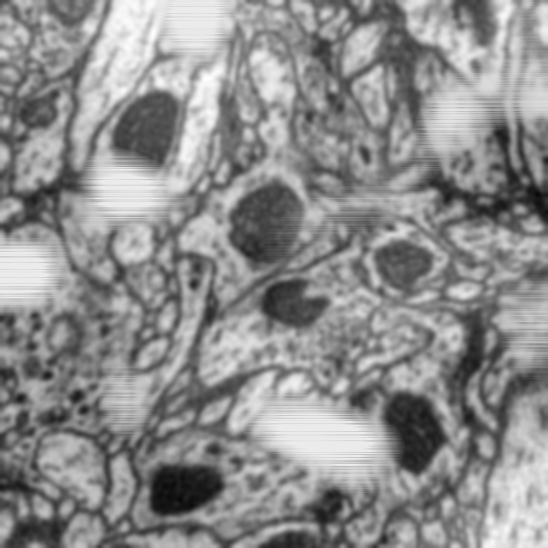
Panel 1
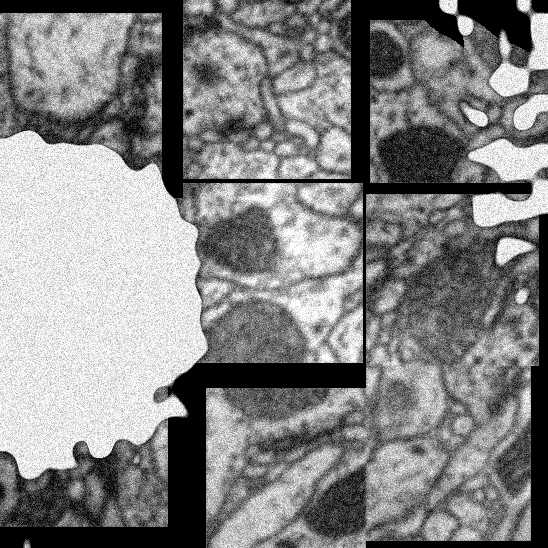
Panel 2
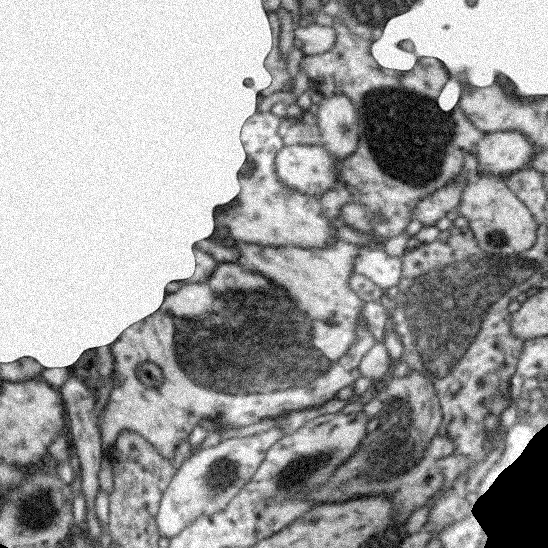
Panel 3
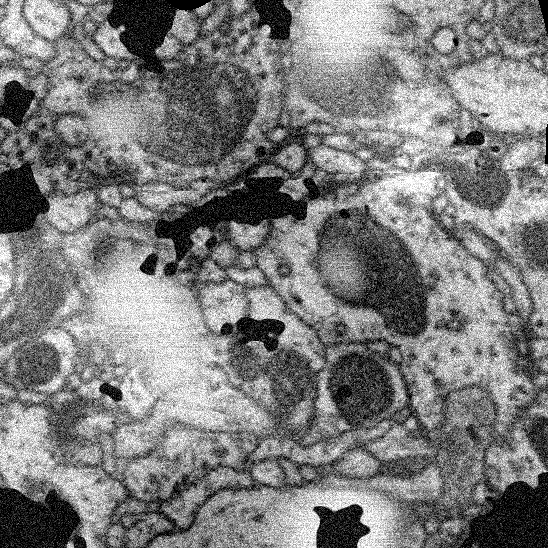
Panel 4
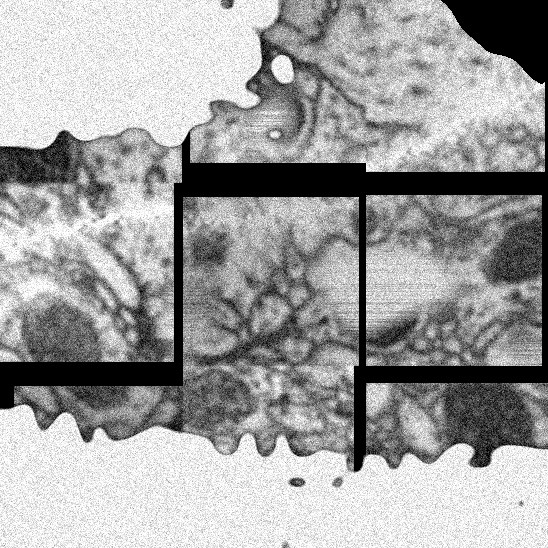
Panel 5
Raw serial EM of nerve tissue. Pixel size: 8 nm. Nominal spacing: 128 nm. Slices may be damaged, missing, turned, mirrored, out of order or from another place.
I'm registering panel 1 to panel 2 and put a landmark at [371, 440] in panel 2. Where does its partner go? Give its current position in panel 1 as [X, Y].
[100, 152]

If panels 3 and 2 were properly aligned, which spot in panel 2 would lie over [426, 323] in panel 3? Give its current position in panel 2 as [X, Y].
[421, 317]

